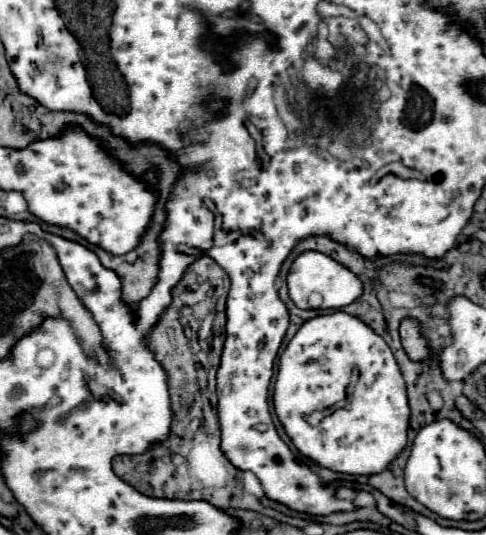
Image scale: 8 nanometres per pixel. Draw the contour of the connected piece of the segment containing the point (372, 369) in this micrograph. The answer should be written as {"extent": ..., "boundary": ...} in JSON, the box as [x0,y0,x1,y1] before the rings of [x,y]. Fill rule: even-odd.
{"extent":[273,311,410,473],"boundary":[[[343,311],[305,321],[289,341],[279,357],[273,405],[293,445],[305,457],[337,473],[379,473],[408,442],[410,407],[395,357],[373,329]],[[345,399],[349,399],[347,405],[323,417],[317,425],[309,423],[315,411],[329,409]]]}

